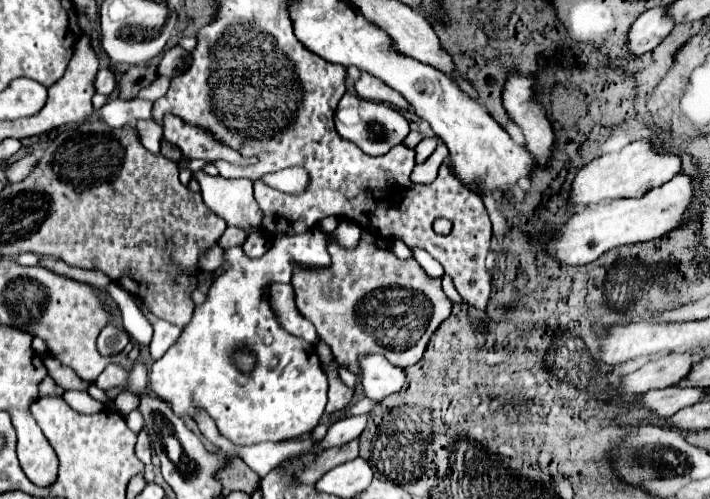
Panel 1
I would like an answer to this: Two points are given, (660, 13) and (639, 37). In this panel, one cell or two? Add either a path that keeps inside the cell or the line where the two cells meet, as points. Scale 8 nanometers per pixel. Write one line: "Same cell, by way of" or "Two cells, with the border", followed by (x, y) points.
Same cell, by way of (652, 25)

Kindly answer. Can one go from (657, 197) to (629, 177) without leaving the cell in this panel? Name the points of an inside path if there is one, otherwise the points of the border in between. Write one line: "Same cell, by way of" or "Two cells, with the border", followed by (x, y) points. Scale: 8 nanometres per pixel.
Two cells, with the border (576, 207), (586, 207), (620, 198), (639, 198), (646, 194), (648, 190), (662, 186), (662, 184), (671, 180), (680, 172)

